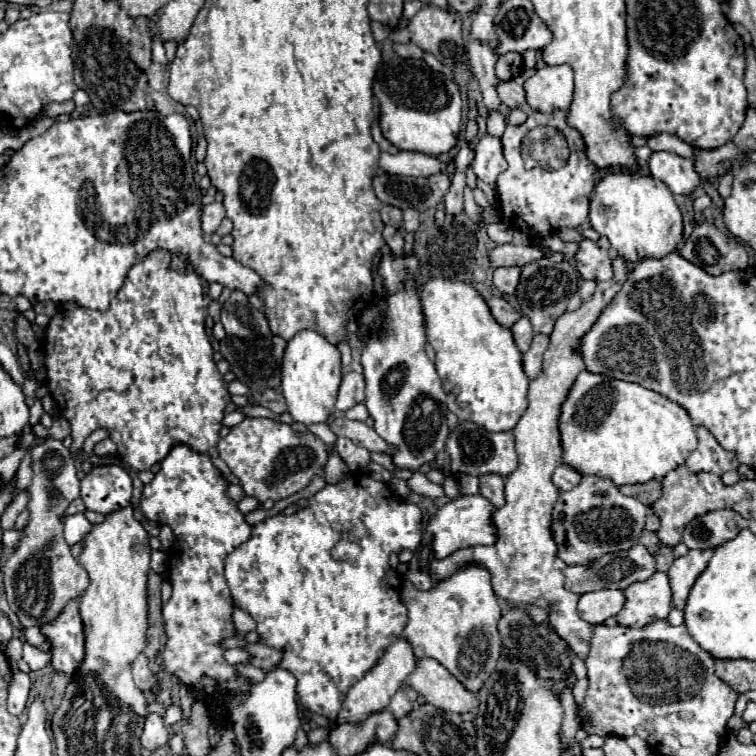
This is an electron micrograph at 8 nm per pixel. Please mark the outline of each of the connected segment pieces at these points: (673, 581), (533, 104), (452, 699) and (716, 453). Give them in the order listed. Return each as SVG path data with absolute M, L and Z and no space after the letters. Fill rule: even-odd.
M690 549L688 555L678 557L670 565L668 577L670 577L670 587L672 587L672 605L676 609L682 609L686 605L688 593L694 581L698 579L698 575L706 569L712 553L714 553L712 549Z
M556 65L556 67L540 67L536 73L524 83L526 103L534 111L550 113L556 109L566 109L572 101L574 81L572 67Z
M418 659L416 669L404 681L410 689L418 691L430 705L444 711L468 713L478 707L476 695L472 695L446 667L436 659Z
M698 427L698 447L696 451L686 459L686 467L692 473L708 471L722 475L726 471L738 469L738 459L732 451L722 449L722 445L714 439L714 435L706 427Z

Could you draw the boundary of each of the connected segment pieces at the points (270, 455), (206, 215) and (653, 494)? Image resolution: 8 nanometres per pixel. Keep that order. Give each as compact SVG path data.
M244 417L242 423L234 425L230 433L216 445L220 459L238 477L244 495L254 497L260 505L268 499L280 501L310 485L312 477L324 473L328 451L322 439L312 433L296 433L290 425L264 419Z
M214 201L214 203L206 205L204 213L202 213L202 231L206 235L214 235L216 229L218 229L218 225L220 225L220 221L224 219L224 215L226 213L224 213L224 205L222 203Z
M656 479L648 481L648 483L640 483L640 485L624 485L620 487L620 491L628 497L634 497L646 506L654 503L658 497L662 495L662 482Z

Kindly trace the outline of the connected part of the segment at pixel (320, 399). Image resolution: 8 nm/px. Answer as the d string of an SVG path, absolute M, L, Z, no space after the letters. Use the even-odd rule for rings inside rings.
M304 329L288 341L282 359L282 395L286 399L286 409L294 421L314 425L326 423L334 413L336 393L342 381L342 363L340 353L334 345L330 345L320 333L312 329Z

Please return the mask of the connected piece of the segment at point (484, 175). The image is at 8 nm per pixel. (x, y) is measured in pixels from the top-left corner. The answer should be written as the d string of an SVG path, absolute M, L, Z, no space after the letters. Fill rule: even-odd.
M484 135L476 145L476 159L474 159L476 177L486 183L494 183L500 171L504 171L504 167L506 167L506 159L502 153L500 139Z

